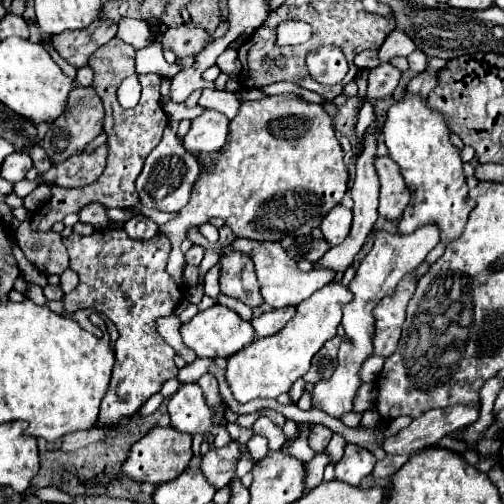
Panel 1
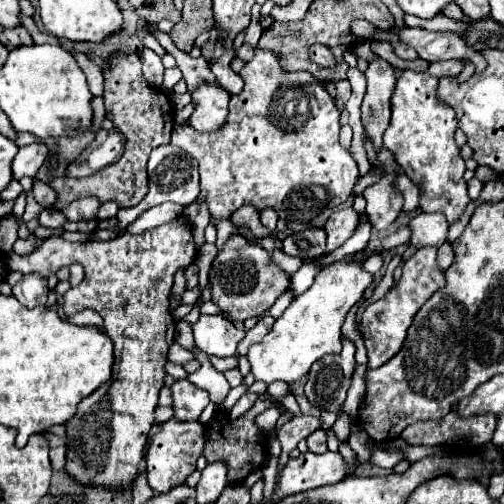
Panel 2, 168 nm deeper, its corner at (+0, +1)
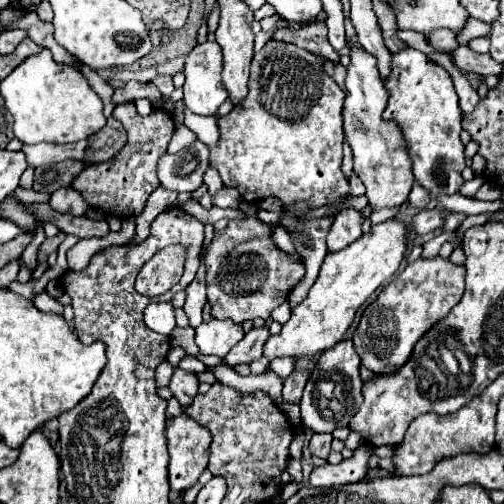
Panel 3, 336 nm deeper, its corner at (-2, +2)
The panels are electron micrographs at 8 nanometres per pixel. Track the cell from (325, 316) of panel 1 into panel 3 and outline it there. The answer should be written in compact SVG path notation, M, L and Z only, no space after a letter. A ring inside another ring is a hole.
M387 220L371 226L367 234L347 248L329 252L307 298L291 312L291 318L287 324L283 324L281 332L267 340L263 356L269 360L277 356L301 358L305 354L329 350L341 342L361 304L379 288L379 284L397 272L407 250L407 232L409 228L403 222Z

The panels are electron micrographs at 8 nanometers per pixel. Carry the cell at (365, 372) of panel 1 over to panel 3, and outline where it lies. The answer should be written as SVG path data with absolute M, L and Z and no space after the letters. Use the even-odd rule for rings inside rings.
M359 446L349 460L343 460L341 464L325 464L311 472L309 484L321 486L321 488L337 488L345 484L355 484L365 478L367 474L367 460L371 456L369 446Z

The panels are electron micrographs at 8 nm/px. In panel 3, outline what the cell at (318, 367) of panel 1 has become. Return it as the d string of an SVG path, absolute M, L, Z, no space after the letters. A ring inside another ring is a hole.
M343 340L335 344L335 348L323 352L311 372L311 378L303 390L301 398L301 418L307 428L313 432L333 432L335 428L349 426L351 416L359 410L359 404L363 402L361 394L361 376L359 376L361 360L353 348L351 340Z

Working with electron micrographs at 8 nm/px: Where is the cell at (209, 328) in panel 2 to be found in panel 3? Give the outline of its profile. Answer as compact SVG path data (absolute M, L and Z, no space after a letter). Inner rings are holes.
M211 320L203 322L197 330L195 342L199 346L201 354L213 354L223 358L241 338L243 338L243 326L235 324L233 320Z

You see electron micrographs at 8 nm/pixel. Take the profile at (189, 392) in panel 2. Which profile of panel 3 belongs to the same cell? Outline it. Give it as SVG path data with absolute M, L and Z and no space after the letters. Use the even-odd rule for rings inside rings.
M181 368L175 370L175 374L169 382L169 390L181 402L181 406L189 406L193 402L193 398L197 396L197 388L199 388L197 374L181 370Z

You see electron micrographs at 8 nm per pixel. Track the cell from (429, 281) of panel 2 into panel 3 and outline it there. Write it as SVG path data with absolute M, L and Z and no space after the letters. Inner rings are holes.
M419 258L407 268L395 276L377 296L375 302L371 302L363 318L353 334L353 346L357 354L361 356L361 364L371 370L373 374L393 372L395 368L401 368L411 358L411 352L415 344L419 342L419 336L429 332L447 312L459 304L465 290L465 268L455 266L449 260L443 258Z

